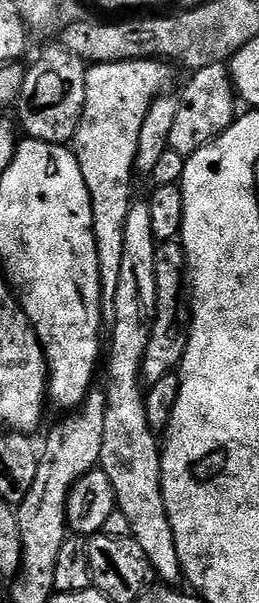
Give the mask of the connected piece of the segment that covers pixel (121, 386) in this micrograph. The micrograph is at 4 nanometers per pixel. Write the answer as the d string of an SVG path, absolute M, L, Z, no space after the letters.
M140 199L132 204L130 207L130 215L126 215L126 240L124 241L124 248L122 254L122 272L118 279L118 295L114 297L114 311L110 314L110 321L112 321L112 354L107 354L106 365L108 361L108 386L106 392L108 394L108 410L106 411L106 431L102 431L102 455L100 456L99 468L104 470L106 475L110 475L110 483L114 483L114 491L116 495L116 507L122 514L126 515L130 527L132 528L131 537L142 547L142 551L146 551L146 559L150 559L150 567L154 567L157 578L165 586L176 587L181 584L184 576L184 568L178 559L178 547L174 543L174 531L170 527L170 519L166 511L166 503L164 502L164 492L162 491L162 463L160 462L160 455L162 452L161 442L158 440L158 434L152 430L150 423L146 419L146 403L144 402L146 396L146 385L142 380L144 372L144 358L146 357L146 347L150 347L150 335L152 328L156 322L156 304L158 303L158 287L154 279L154 255L156 254L157 239L154 231L150 227L150 207L147 200Z

